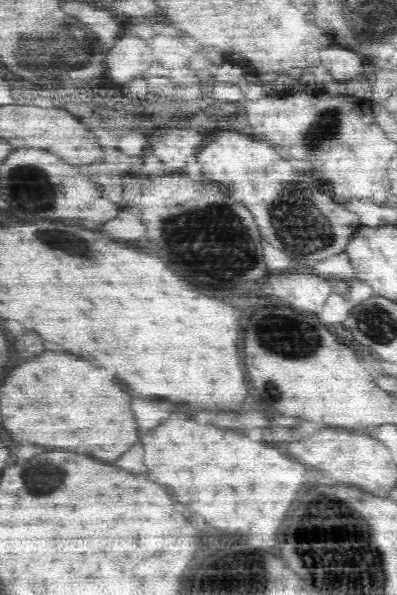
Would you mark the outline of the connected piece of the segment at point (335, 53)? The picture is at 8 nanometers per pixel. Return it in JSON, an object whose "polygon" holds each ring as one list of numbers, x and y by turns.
{"polygon":[[335,45,323,47,319,51,319,59,337,81,357,78,365,69,365,61,357,53,343,47,335,47]]}

